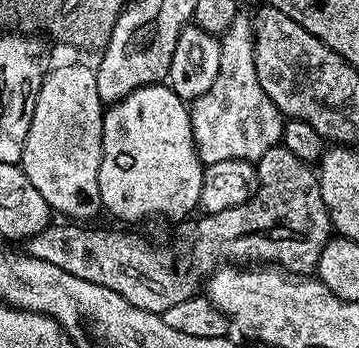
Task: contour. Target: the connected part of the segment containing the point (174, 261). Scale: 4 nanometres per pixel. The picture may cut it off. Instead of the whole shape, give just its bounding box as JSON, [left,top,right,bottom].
[24,146,331,314]

